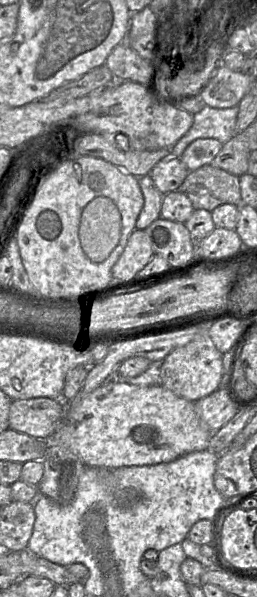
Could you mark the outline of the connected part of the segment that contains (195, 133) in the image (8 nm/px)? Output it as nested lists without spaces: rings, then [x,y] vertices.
[[[205,105],[193,115],[191,128],[170,148],[170,156],[180,158],[188,145],[200,138],[214,138],[225,144],[236,135],[238,111],[238,106],[220,109]]]

